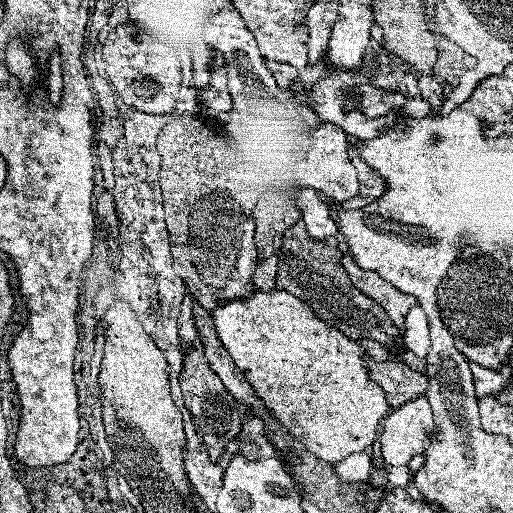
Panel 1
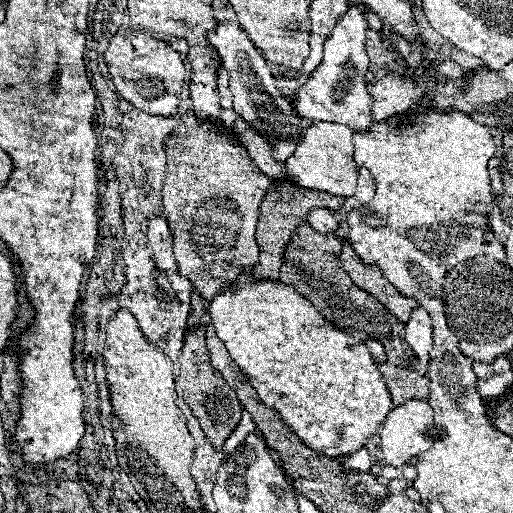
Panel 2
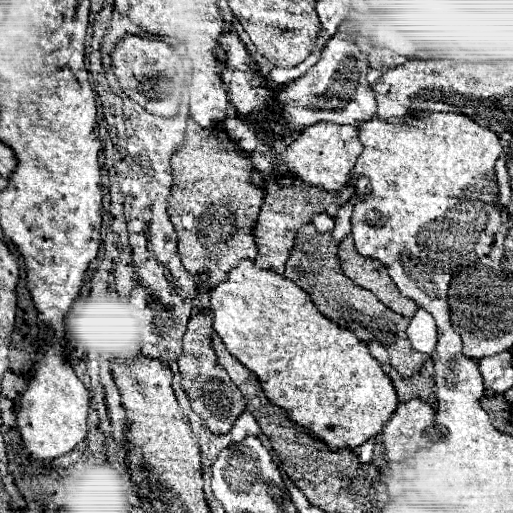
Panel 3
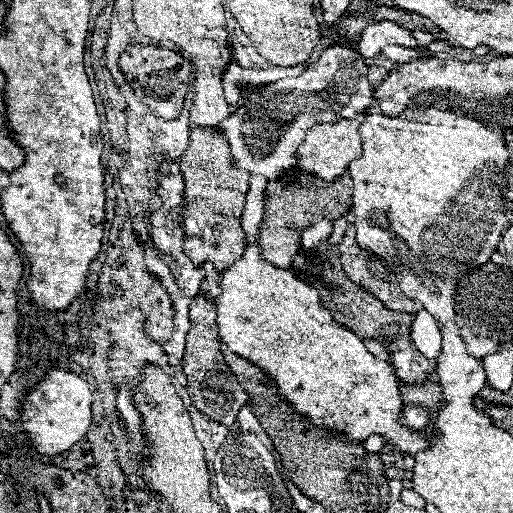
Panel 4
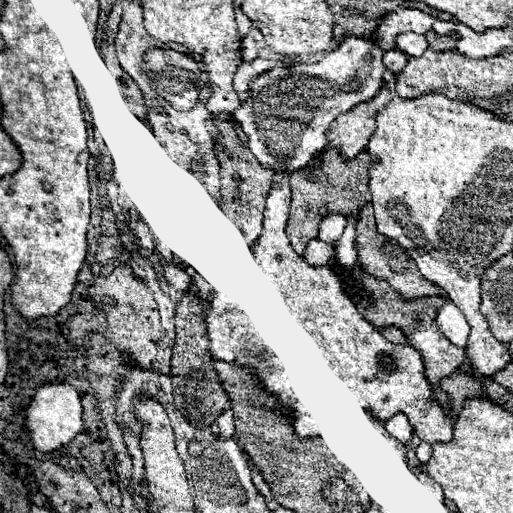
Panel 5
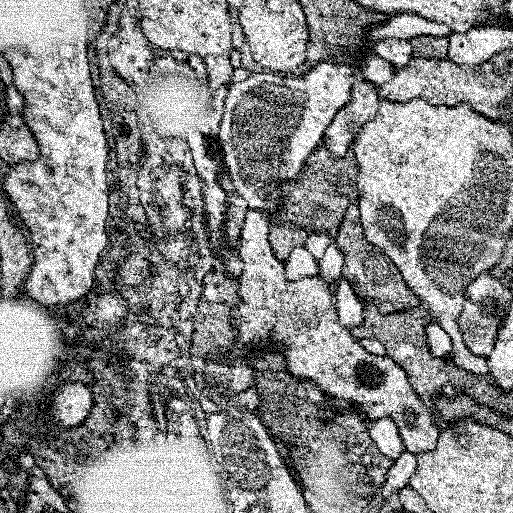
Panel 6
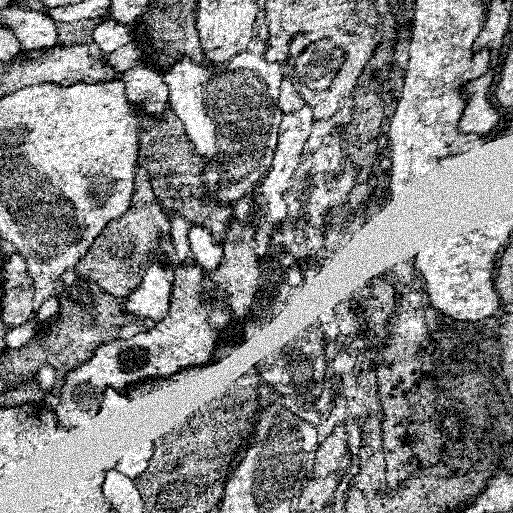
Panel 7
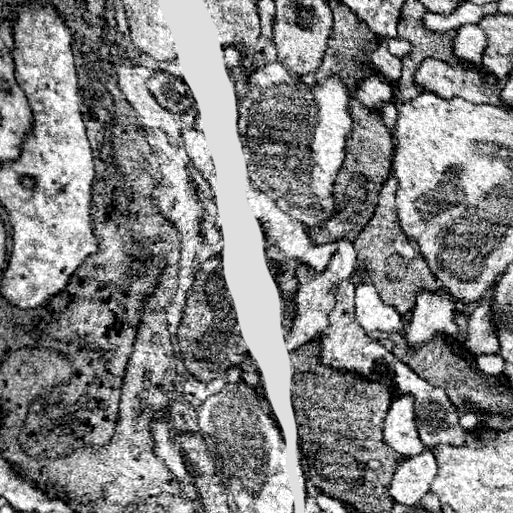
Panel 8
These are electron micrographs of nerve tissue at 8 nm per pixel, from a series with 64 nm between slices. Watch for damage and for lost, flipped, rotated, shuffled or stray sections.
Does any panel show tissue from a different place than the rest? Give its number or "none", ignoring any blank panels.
none

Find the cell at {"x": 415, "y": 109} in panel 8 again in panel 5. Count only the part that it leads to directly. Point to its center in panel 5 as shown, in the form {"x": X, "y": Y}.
{"x": 447, "y": 182}

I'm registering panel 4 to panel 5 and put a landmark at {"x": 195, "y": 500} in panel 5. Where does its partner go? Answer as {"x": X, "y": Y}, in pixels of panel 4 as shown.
{"x": 219, "y": 485}

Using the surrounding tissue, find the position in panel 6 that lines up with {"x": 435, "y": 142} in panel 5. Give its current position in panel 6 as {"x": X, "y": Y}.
{"x": 423, "y": 150}

